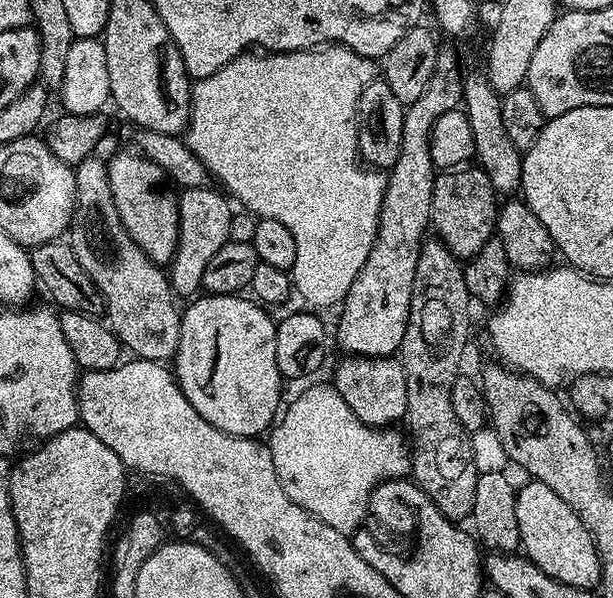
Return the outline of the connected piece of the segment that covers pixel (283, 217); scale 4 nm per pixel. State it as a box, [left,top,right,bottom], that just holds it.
[184,44,386,307]

